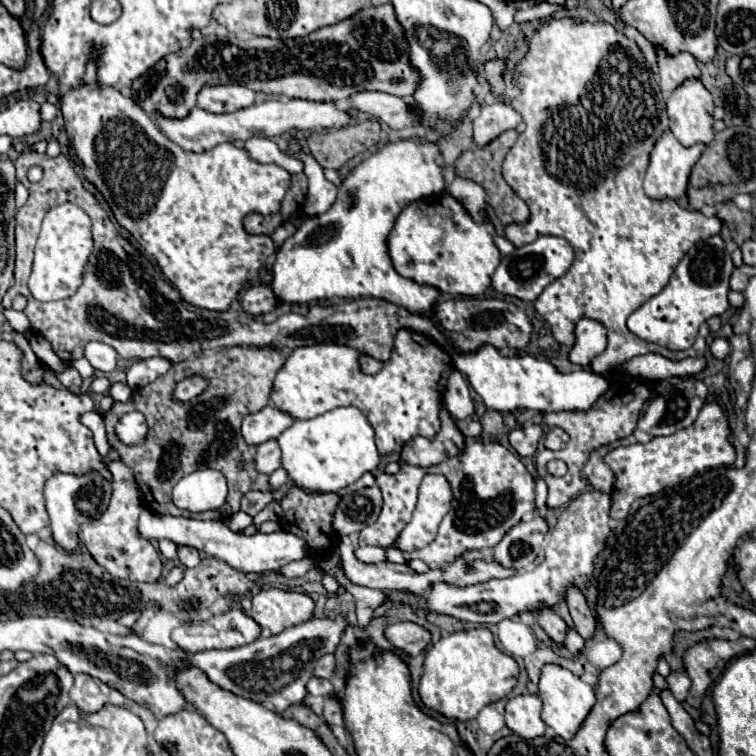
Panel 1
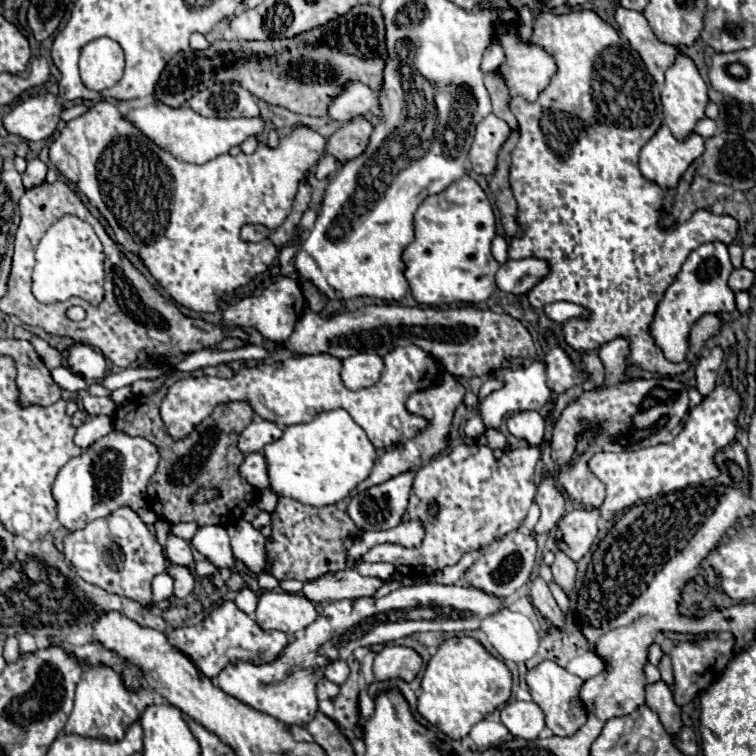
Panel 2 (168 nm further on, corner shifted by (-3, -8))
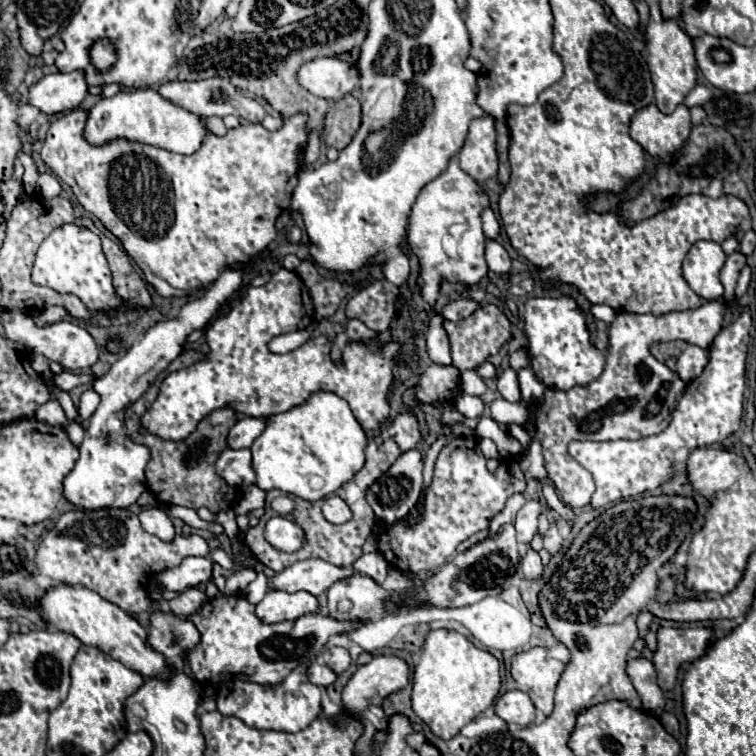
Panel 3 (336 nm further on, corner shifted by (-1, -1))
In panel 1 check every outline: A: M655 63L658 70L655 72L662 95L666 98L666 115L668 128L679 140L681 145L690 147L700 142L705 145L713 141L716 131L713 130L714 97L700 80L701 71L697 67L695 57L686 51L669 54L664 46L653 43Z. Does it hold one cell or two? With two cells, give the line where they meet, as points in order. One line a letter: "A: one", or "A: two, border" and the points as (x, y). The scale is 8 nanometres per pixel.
A: two, border (699, 79), (687, 77), (667, 98)

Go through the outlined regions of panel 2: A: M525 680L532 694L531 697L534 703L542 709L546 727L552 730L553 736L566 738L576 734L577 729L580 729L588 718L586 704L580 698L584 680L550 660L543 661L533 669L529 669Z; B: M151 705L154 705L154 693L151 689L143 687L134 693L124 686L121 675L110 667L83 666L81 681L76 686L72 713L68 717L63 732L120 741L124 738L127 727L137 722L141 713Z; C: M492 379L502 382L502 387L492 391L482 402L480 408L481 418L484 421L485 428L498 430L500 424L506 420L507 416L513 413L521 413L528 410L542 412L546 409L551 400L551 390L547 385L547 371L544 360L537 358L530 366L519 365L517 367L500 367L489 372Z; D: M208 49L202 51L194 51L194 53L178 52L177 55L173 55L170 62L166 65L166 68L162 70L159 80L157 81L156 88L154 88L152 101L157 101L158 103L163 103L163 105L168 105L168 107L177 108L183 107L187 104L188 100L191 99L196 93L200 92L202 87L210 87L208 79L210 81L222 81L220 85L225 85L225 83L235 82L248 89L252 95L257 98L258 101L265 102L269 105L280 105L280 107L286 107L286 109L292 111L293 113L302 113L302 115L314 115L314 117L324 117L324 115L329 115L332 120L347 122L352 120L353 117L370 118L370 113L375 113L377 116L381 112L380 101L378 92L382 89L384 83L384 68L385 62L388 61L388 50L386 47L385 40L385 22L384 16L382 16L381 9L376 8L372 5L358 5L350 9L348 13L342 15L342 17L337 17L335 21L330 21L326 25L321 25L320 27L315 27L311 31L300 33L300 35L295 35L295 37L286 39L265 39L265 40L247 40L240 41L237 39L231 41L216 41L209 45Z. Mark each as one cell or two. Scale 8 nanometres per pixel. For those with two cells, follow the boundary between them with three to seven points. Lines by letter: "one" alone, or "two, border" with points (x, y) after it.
A: one
B: one
C: one
D: two, border (377, 92), (359, 81), (350, 81), (328, 106), (328, 114)

